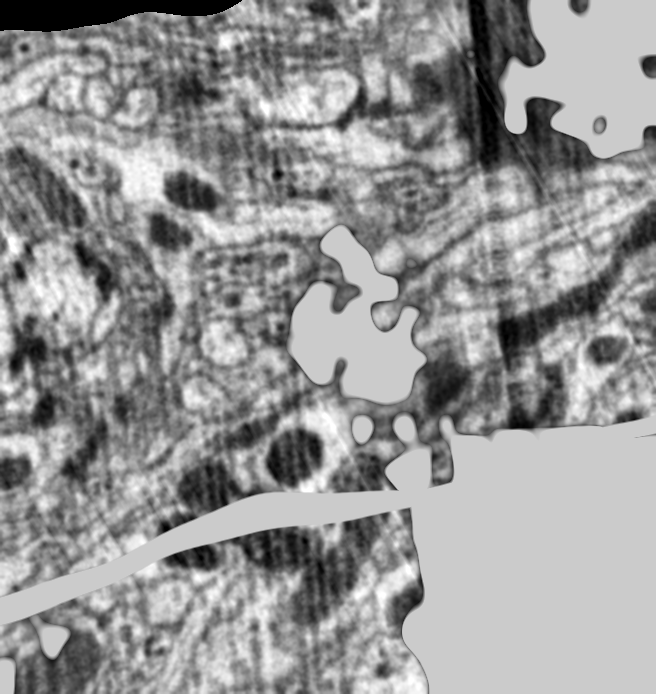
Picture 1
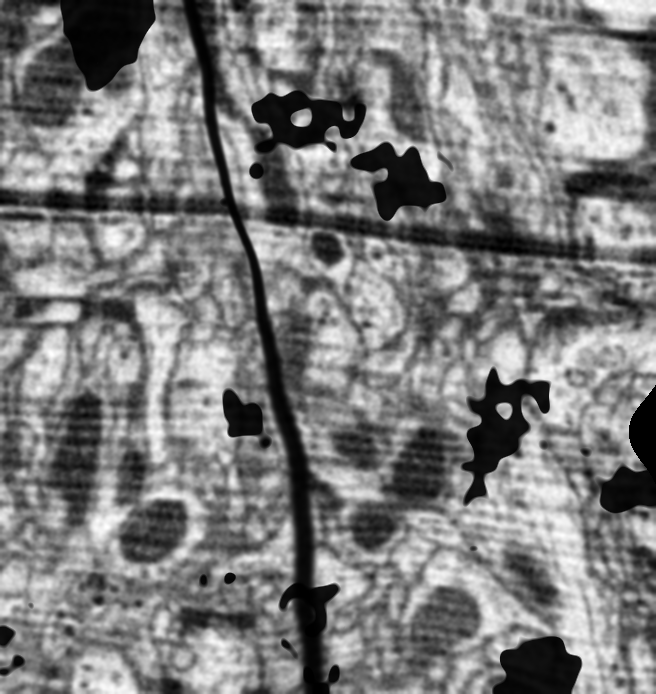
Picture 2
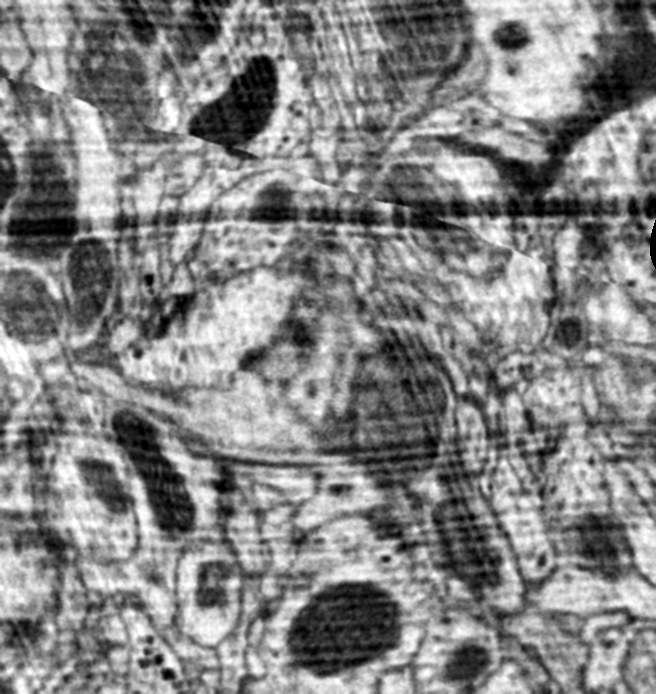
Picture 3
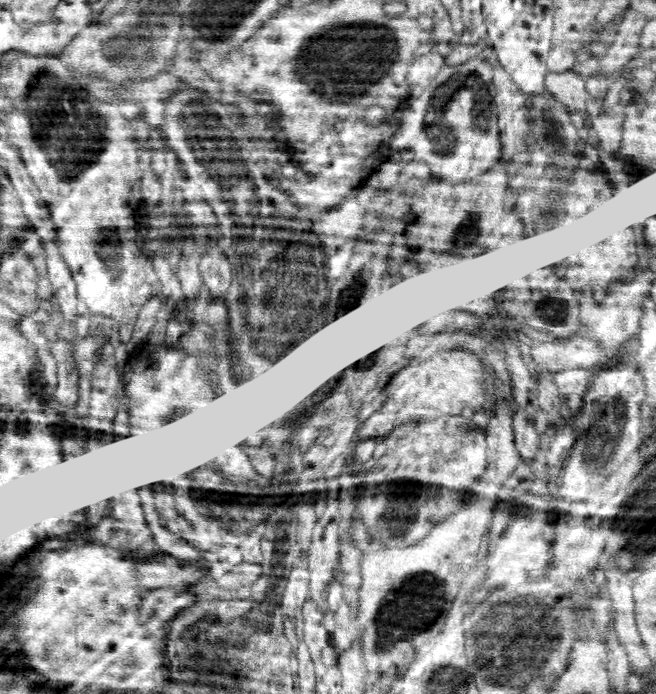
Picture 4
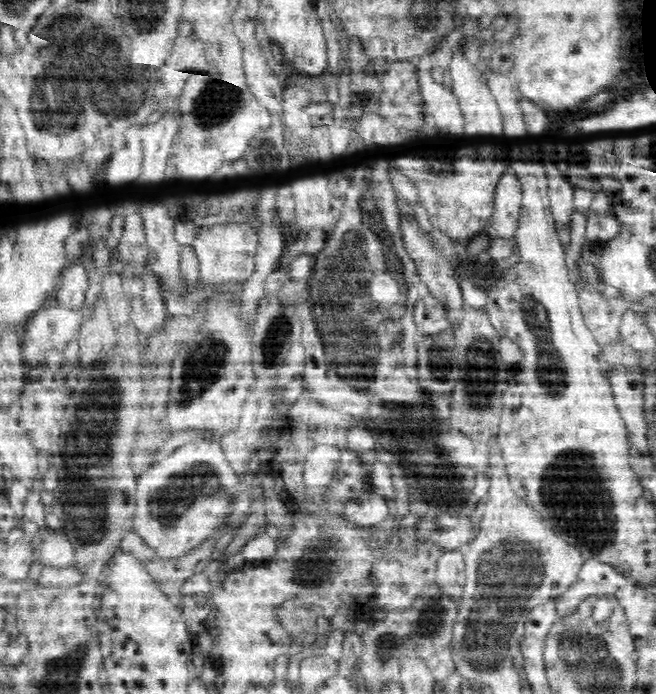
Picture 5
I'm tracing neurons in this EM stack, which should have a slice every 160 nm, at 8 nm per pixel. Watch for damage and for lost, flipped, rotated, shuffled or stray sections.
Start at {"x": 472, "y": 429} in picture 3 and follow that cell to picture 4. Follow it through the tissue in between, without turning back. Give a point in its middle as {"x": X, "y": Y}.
{"x": 215, "y": 272}

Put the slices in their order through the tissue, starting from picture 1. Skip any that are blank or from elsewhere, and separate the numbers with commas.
1, 2, 5, 4, 3

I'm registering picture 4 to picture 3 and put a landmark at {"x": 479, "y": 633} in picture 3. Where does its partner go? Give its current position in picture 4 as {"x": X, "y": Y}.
{"x": 197, "y": 39}

